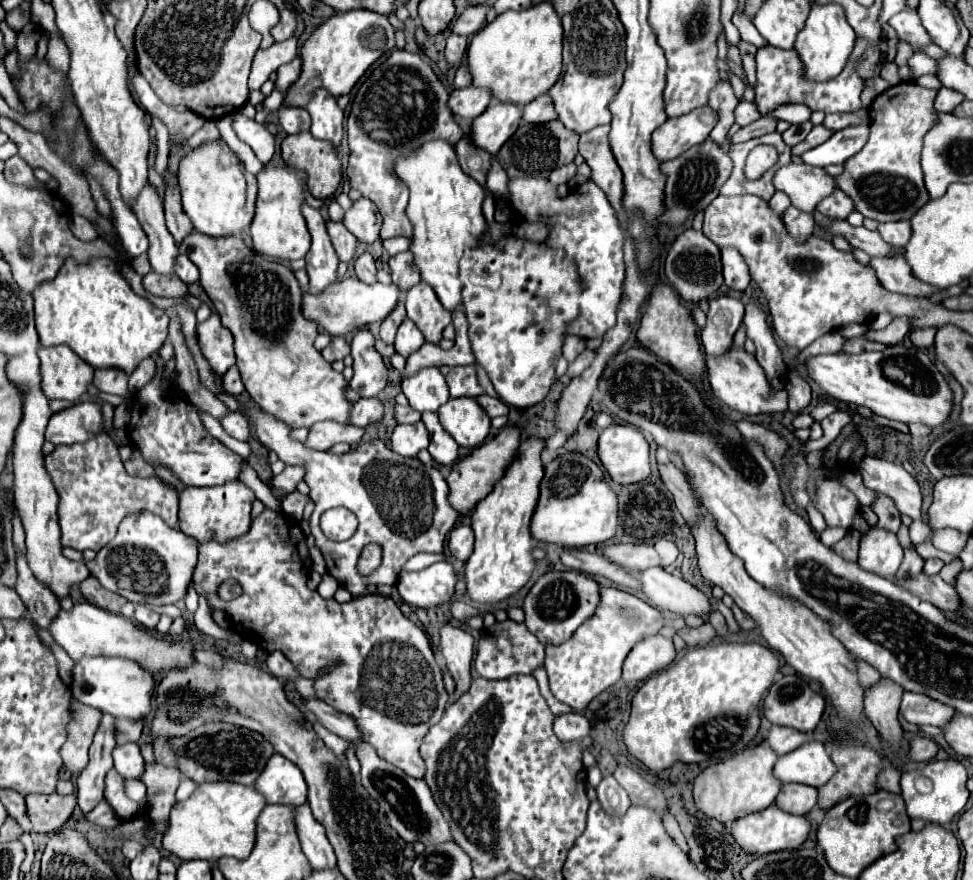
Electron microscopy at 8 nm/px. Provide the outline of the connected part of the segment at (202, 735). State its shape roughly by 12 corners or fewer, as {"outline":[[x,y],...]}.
{"outline":[[203,724],[169,744],[197,784],[253,786],[273,746],[259,732]]}

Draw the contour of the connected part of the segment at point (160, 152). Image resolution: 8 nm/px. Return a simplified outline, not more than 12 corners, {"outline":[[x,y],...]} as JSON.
{"outline":[[153,116],[151,124],[157,132],[157,160],[155,168],[163,174],[169,156],[167,126]]}

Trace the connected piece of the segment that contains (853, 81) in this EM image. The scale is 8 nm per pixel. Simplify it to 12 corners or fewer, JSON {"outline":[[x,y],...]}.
{"outline":[[757,50],[755,106],[769,114],[783,104],[824,113],[863,108],[855,62],[827,82],[801,76],[793,50]]}

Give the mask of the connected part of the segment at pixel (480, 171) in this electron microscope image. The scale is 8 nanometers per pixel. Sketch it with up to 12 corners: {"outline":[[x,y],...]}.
{"outline":[[467,134],[455,144],[459,164],[481,186],[491,156]]}

